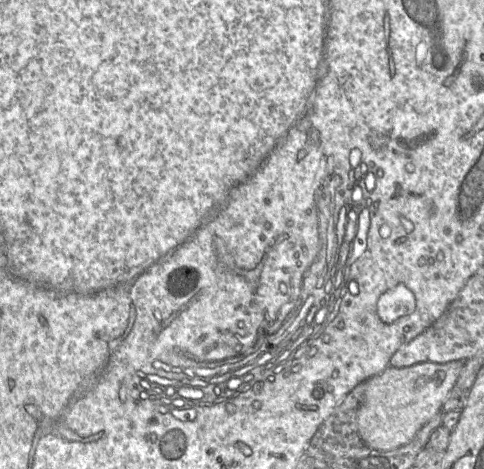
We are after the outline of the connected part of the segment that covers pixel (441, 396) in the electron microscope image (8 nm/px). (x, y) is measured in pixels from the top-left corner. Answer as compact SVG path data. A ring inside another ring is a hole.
M464 361L423 362L409 367L388 367L366 381L362 403L357 412L357 430L366 446L390 451L409 443L436 414L456 386Z

